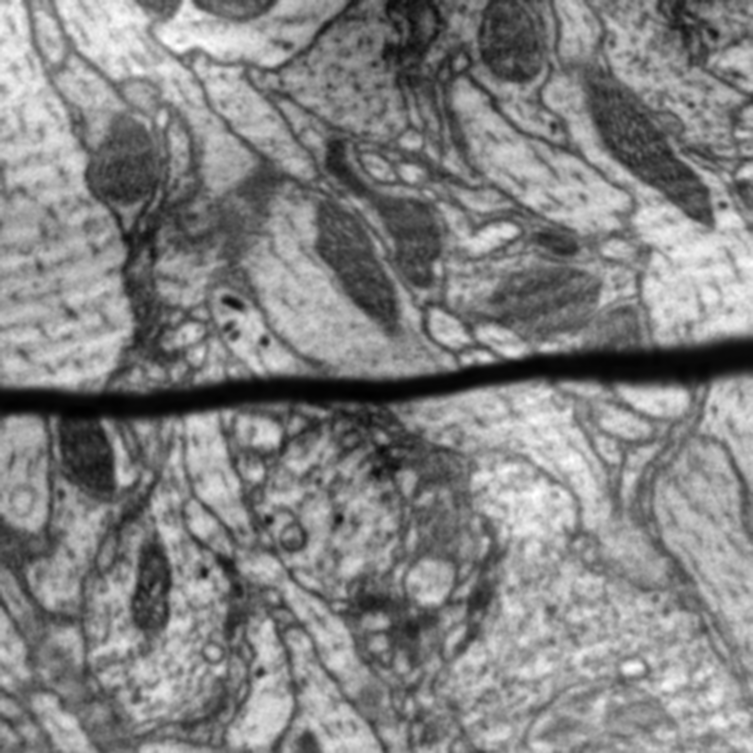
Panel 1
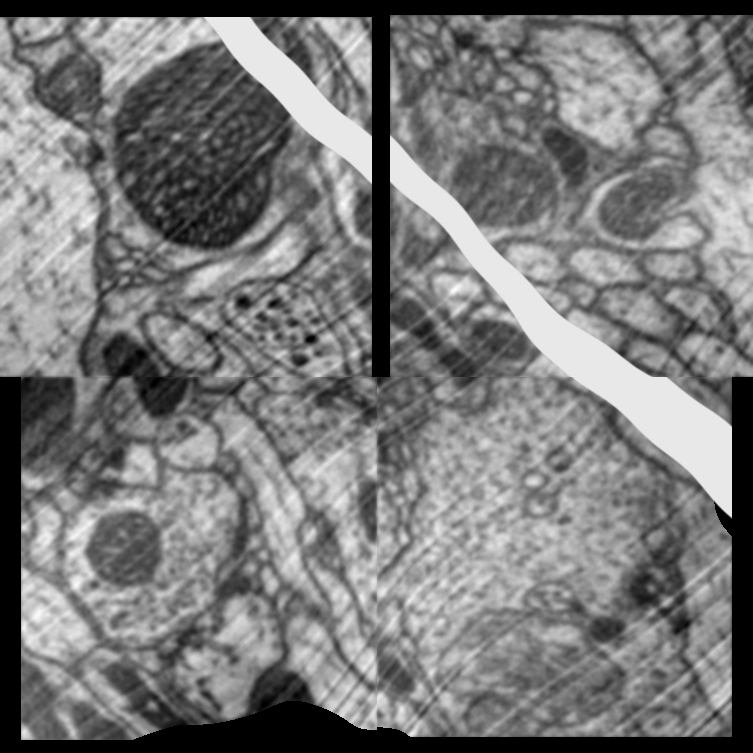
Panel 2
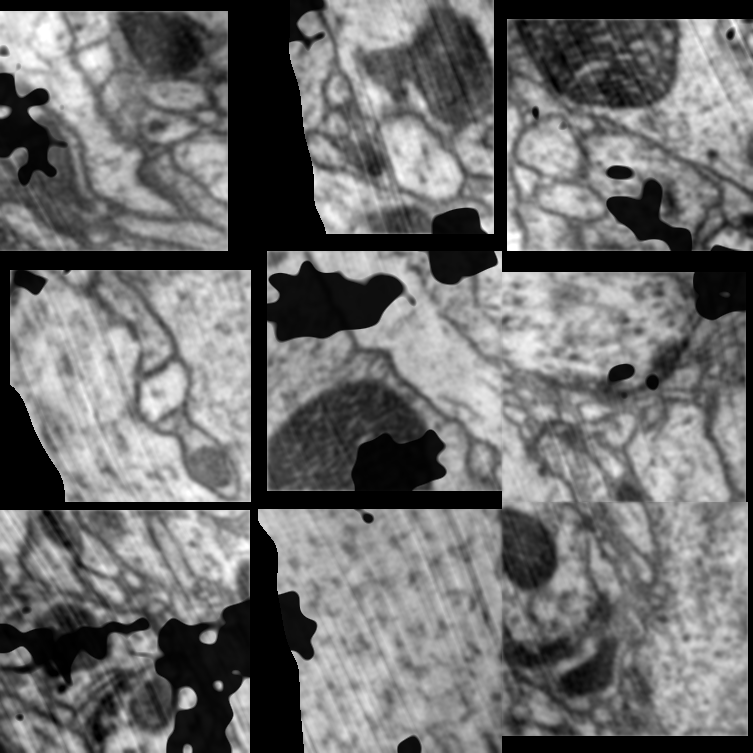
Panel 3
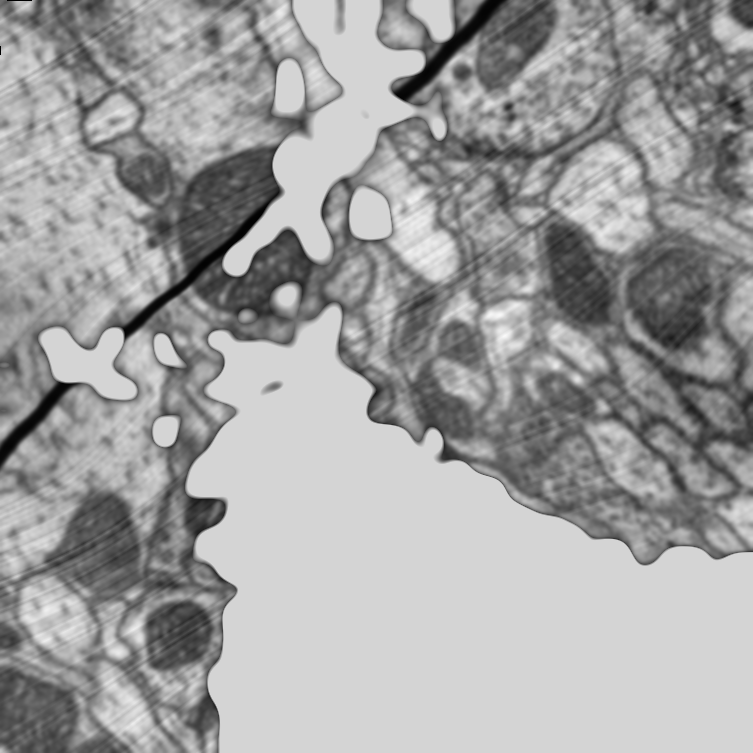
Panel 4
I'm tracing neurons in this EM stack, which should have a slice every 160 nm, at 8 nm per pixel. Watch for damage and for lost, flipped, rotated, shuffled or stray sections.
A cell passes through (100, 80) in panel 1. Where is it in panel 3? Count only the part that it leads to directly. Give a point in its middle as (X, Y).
(207, 461)

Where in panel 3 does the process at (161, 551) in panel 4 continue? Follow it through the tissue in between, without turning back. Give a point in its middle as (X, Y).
(54, 543)

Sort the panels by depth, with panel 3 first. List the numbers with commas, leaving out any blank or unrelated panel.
3, 4, 2, 1

